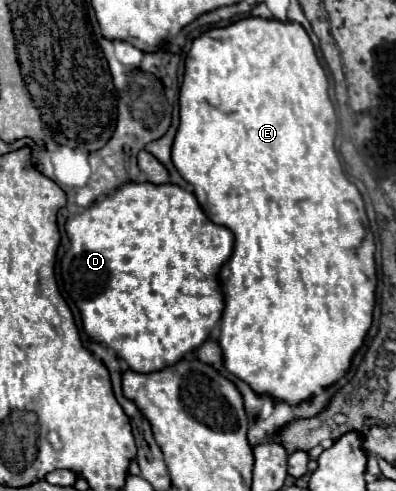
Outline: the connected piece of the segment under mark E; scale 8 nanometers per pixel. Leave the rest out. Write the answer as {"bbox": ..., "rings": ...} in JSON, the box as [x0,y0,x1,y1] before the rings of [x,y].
{"bbox":[172,16,376,404],"rings":[[[248,16],[232,22],[224,28],[210,28],[202,32],[194,42],[184,62],[184,80],[180,88],[180,126],[172,146],[172,162],[180,176],[194,186],[194,194],[208,214],[208,218],[228,228],[234,234],[234,252],[230,260],[220,270],[220,284],[224,286],[224,314],[220,330],[220,346],[224,356],[224,366],[228,372],[236,374],[240,380],[252,386],[254,392],[266,394],[274,400],[284,400],[286,404],[298,404],[308,400],[314,392],[330,386],[350,366],[354,352],[362,346],[368,328],[372,326],[374,292],[376,292],[376,262],[374,262],[374,238],[368,228],[364,200],[358,188],[346,178],[336,148],[336,112],[328,96],[328,76],[316,56],[314,44],[298,22],[280,22],[276,18],[256,18]]]}

